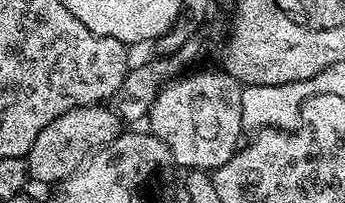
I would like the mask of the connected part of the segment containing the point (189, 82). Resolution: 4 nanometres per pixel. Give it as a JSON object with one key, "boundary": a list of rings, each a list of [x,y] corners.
{"boundary":[[[220,67],[190,73],[169,81],[161,89],[146,121],[152,124],[150,132],[166,143],[173,162],[187,161],[186,169],[190,171],[215,171],[232,157],[233,150],[224,149],[224,145],[239,146],[240,132],[246,129],[242,119],[242,86]]]}

